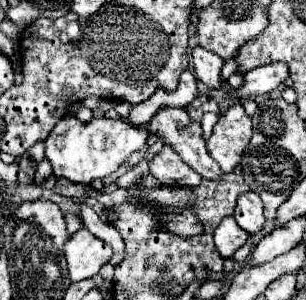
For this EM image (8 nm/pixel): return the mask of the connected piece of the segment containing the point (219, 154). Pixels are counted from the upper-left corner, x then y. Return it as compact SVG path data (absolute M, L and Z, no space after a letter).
M234 102L216 122L208 144L210 156L220 164L222 174L234 170L240 162L244 148L250 144L252 136L252 122L250 116L244 112L240 102Z

